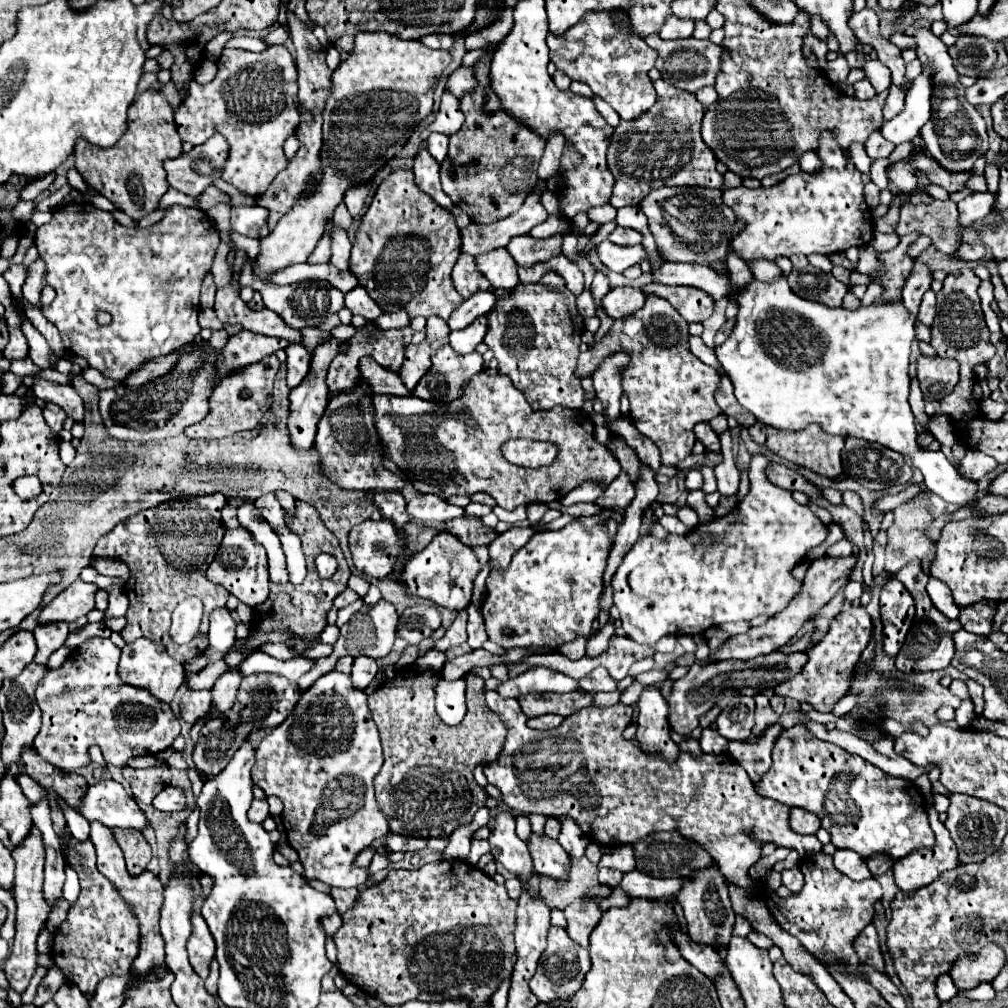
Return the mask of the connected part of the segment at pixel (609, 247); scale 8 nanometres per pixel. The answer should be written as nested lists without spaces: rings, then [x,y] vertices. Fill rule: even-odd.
[[[605,240],[597,250],[599,250],[601,262],[613,272],[625,272],[627,268],[641,264],[643,260],[649,260],[649,252],[643,248],[643,244],[617,246],[611,240]]]

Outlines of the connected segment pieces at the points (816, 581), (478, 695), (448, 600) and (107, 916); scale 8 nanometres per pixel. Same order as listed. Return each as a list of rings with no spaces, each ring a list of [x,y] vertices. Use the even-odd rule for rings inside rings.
[[[851,554],[844,558],[832,558],[824,555],[817,560],[813,560],[807,568],[807,574],[803,578],[803,584],[801,584],[801,590],[795,594],[795,598],[787,604],[785,610],[781,610],[779,614],[775,614],[773,618],[769,618],[763,626],[757,626],[757,628],[751,628],[749,632],[745,634],[737,634],[737,636],[731,636],[729,642],[725,642],[725,646],[721,646],[721,654],[717,654],[717,658],[713,658],[713,662],[719,662],[719,660],[729,660],[729,658],[739,658],[739,660],[745,660],[745,658],[757,658],[757,656],[763,656],[763,654],[771,654],[775,650],[779,650],[781,646],[789,644],[789,640],[797,634],[797,630],[803,626],[803,622],[815,614],[819,608],[823,608],[847,582],[849,582],[849,574],[856,566],[858,561],[858,555]]]
[[[415,668],[395,670],[395,678],[381,682],[377,690],[369,696],[367,704],[373,714],[373,720],[379,728],[383,744],[383,768],[375,776],[375,794],[383,814],[389,818],[389,828],[393,834],[403,836],[421,836],[421,838],[445,838],[455,828],[465,826],[473,820],[475,812],[485,806],[487,792],[479,788],[473,778],[475,766],[481,763],[492,763],[497,760],[501,746],[505,742],[505,724],[501,718],[489,710],[485,702],[483,678],[477,672],[467,672],[467,714],[461,724],[447,726],[439,720],[435,712],[435,686],[439,680],[437,670],[417,672]]]
[[[441,532],[423,552],[417,552],[403,566],[399,580],[405,586],[407,594],[431,600],[437,606],[459,612],[465,610],[467,604],[471,602],[471,590],[477,572],[479,572],[479,560],[475,552],[469,550],[469,546],[461,546],[461,542],[457,542],[457,538],[453,538],[451,534]]]
[[[67,840],[67,866],[71,866],[81,880],[79,902],[73,902],[67,920],[55,934],[57,942],[53,946],[55,964],[61,972],[79,986],[81,992],[95,992],[101,978],[111,974],[127,974],[137,952],[139,952],[139,922],[127,902],[123,902],[121,892],[111,886],[111,882],[97,872],[95,850],[89,840],[77,842]]]

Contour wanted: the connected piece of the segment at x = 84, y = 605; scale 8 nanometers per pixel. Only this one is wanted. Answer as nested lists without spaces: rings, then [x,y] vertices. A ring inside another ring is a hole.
[[[75,580],[69,588],[59,592],[45,608],[41,608],[41,614],[37,618],[37,624],[53,624],[53,622],[75,622],[87,612],[93,610],[97,586]]]

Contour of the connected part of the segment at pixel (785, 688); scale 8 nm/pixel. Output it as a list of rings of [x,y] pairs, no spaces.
[[[845,606],[843,612],[839,612],[831,622],[829,632],[813,648],[809,648],[809,662],[805,664],[805,670],[795,674],[791,680],[777,684],[775,694],[807,702],[821,713],[830,712],[851,688],[855,664],[869,642],[867,636],[871,638],[871,616],[867,610],[861,606]]]

